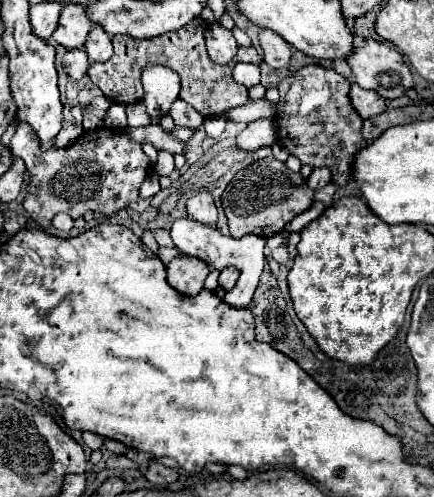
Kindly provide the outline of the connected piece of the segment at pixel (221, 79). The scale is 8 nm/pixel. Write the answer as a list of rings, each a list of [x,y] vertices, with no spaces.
[[[200,17],[190,21],[186,27],[170,33],[162,33],[152,39],[134,39],[130,35],[114,35],[114,55],[106,63],[92,63],[88,69],[88,77],[92,79],[94,85],[102,89],[102,93],[122,105],[138,103],[144,95],[141,83],[142,69],[146,63],[156,63],[156,65],[166,65],[172,71],[178,73],[182,91],[180,99],[192,105],[198,113],[204,117],[216,117],[224,115],[222,111],[228,111],[232,107],[240,107],[248,101],[248,89],[232,79],[232,65],[218,65],[210,61],[202,35],[208,23],[204,23]]]

